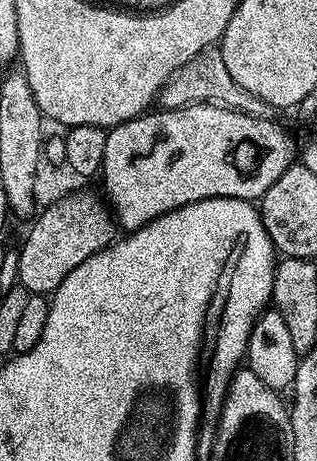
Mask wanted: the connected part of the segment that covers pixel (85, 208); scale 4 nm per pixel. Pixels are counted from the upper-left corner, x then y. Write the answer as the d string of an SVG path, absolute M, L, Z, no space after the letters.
M88 191L71 192L33 217L34 225L18 252L17 283L27 292L52 294L80 262L92 258L92 254L104 250L115 239L116 224L109 207Z

